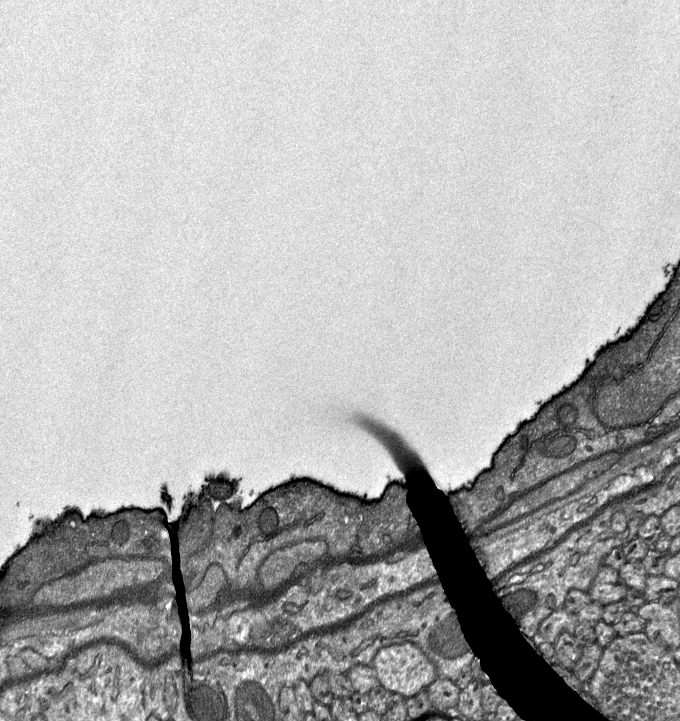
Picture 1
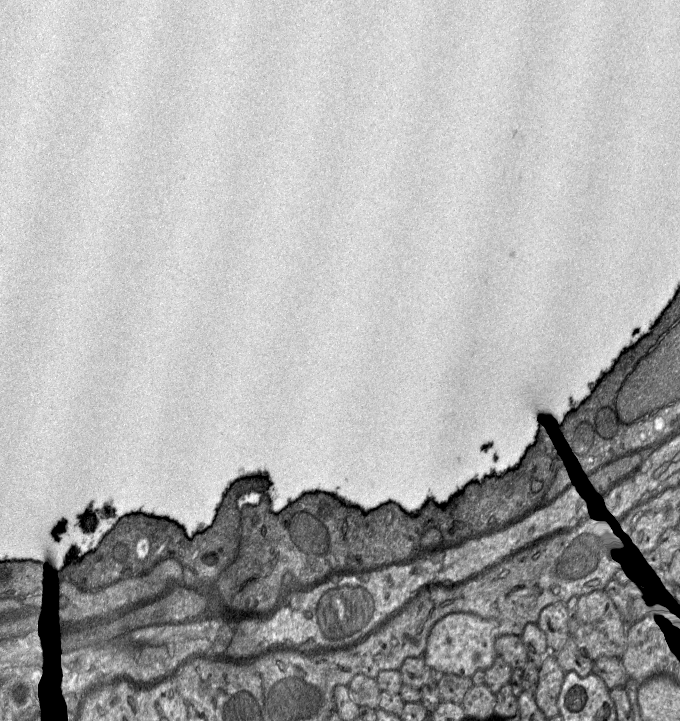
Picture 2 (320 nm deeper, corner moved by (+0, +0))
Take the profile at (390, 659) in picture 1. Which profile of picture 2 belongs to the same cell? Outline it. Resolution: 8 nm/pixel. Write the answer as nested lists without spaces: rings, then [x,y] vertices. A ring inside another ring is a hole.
[[[470,612],[450,613],[435,623],[430,631],[423,659],[437,674],[451,673],[472,677],[478,669],[486,669],[496,658],[497,622]]]

